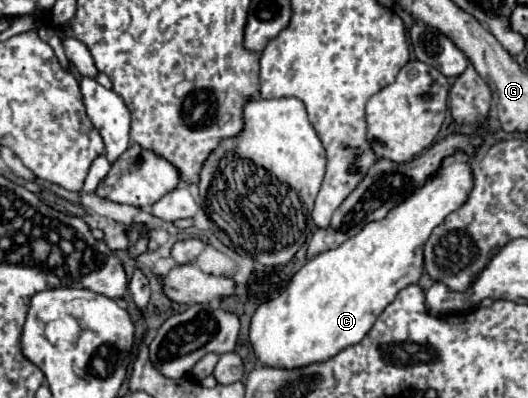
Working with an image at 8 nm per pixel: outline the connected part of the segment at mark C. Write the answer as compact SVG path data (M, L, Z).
M457 153L447 157L441 165L437 177L429 179L417 193L405 199L401 205L393 207L385 219L369 223L361 233L341 243L339 247L319 253L309 259L293 277L285 291L281 291L275 299L269 299L257 307L249 325L249 341L255 357L265 367L281 367L281 369L297 369L311 363L321 363L335 357L345 347L357 345L365 333L373 327L373 321L381 315L385 305L393 301L393 297L411 283L417 283L423 275L423 257L421 249L429 237L429 233L441 225L441 221L465 203L469 189L473 187L473 177L469 169L469 155Z

